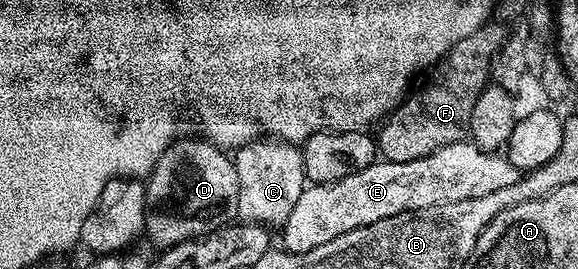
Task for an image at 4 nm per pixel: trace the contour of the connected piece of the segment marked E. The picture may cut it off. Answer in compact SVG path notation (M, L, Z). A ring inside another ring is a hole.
M467 139L409 163L379 159L374 165L356 169L336 181L308 184L281 226L282 248L289 253L313 251L313 247L321 247L357 227L377 223L386 217L493 195L493 191L513 187L520 176L520 170L502 152L486 153Z

